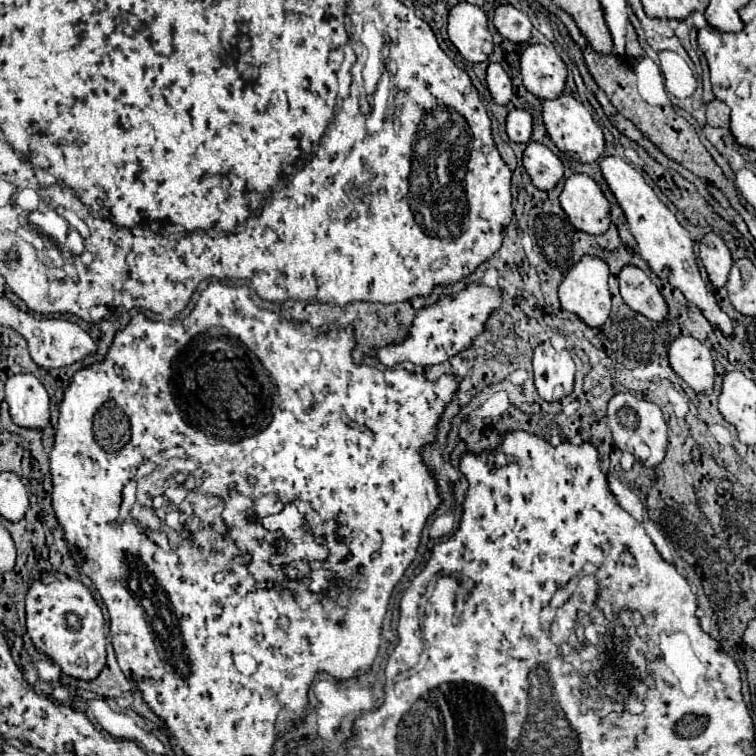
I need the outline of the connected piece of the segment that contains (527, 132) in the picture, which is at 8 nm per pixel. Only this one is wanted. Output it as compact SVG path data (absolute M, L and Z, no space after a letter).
M511 110L507 114L505 132L511 142L527 144L531 140L531 114L527 110Z

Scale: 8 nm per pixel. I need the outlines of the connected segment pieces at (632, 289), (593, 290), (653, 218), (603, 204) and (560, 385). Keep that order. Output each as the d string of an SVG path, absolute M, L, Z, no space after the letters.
M625 266L619 272L619 292L623 302L635 312L649 320L661 322L667 316L667 304L659 288L649 280L649 276L637 266Z
M583 256L571 270L569 274L563 278L561 286L559 286L559 300L561 306L573 314L577 314L587 326L597 328L601 326L609 312L611 312L611 294L609 294L609 286L607 286L607 278L609 278L609 268L605 266L605 262L601 262L595 256Z
M605 156L599 162L599 166L601 166L601 174L603 174L605 182L609 184L609 190L613 192L617 204L621 206L621 210L627 218L629 230L637 240L643 260L651 266L651 270L655 274L659 274L663 268L669 268L671 270L669 282L675 288L679 288L685 294L685 298L689 302L693 302L705 314L705 318L709 322L713 322L723 334L727 334L727 336L733 334L731 318L717 306L713 294L707 290L705 282L701 280L701 274L699 274L699 268L695 262L695 254L693 254L693 240L689 238L689 232L677 222L675 214L657 198L657 194L645 182L645 178L625 160L615 158L615 156Z
M573 174L565 180L559 204L581 232L603 234L609 228L609 202L597 182L585 174Z
M549 342L539 344L533 356L533 372L543 400L557 402L573 392L575 362L567 350L557 352Z

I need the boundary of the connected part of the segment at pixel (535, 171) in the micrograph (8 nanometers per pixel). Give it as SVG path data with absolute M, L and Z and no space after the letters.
M539 142L527 144L523 150L523 166L539 190L551 190L563 178L561 160Z

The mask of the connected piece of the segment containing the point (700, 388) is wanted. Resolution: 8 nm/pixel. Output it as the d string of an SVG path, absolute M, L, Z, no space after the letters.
M677 336L669 344L669 364L695 392L711 394L713 390L713 358L705 344L691 336Z

